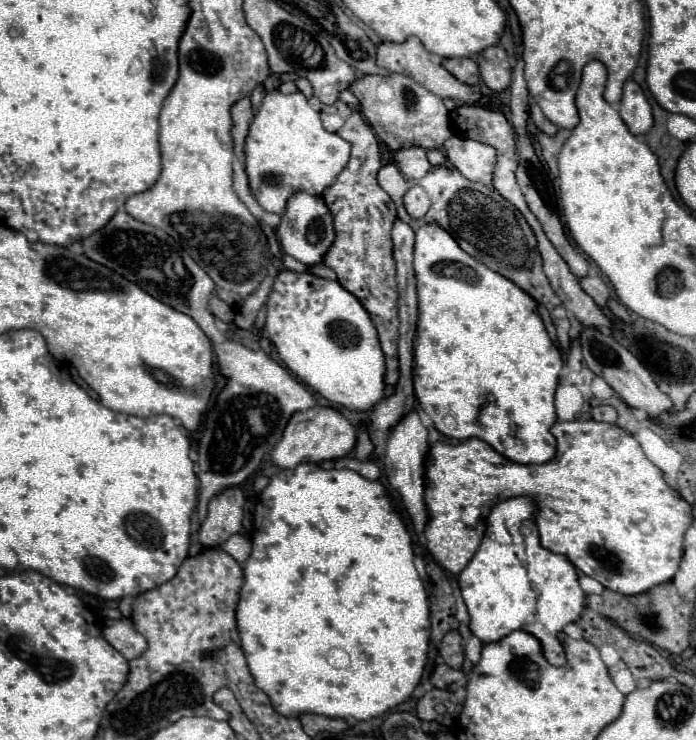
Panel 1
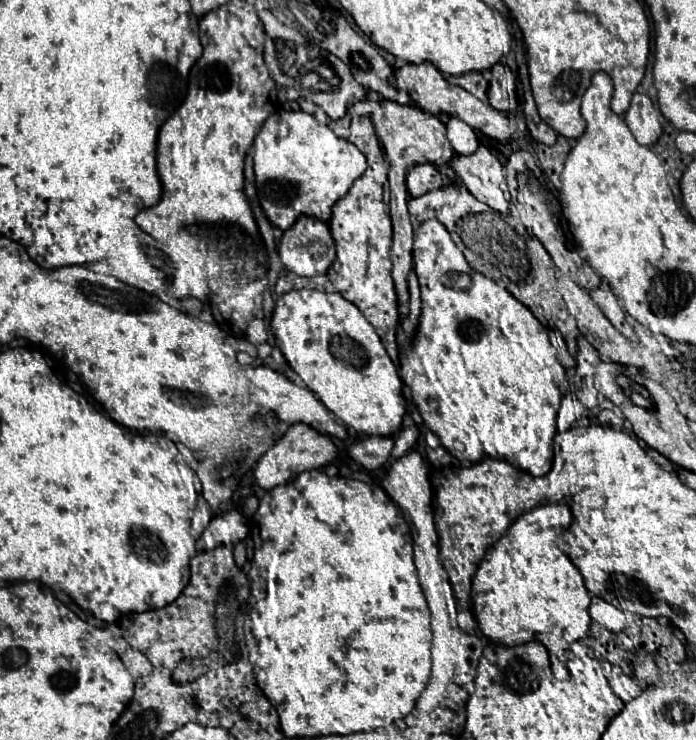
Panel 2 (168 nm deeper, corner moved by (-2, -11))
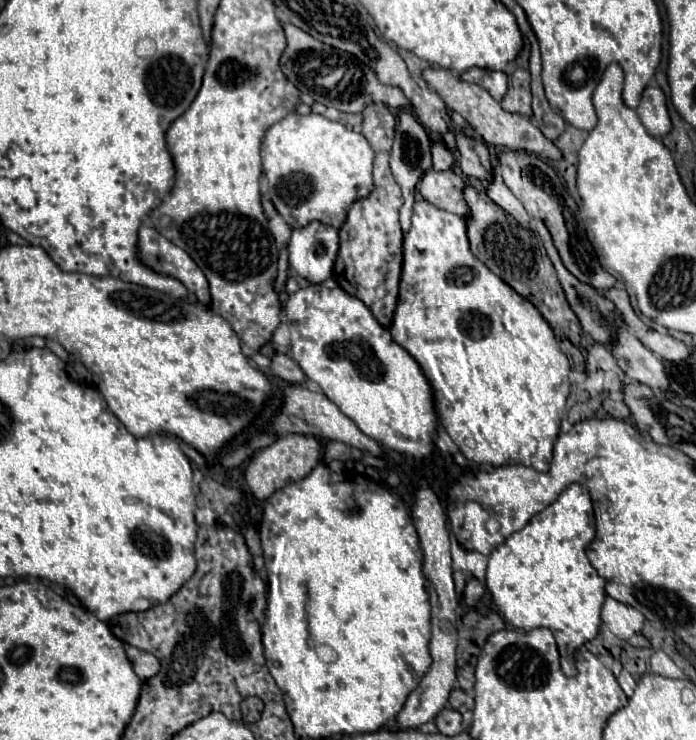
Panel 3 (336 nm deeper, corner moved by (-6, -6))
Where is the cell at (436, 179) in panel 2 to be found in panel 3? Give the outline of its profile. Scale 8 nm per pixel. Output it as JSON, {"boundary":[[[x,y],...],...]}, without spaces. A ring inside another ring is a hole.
{"boundary":[[[452,169],[448,171],[426,171],[418,191],[424,199],[428,199],[432,205],[446,209],[454,215],[460,217],[472,217],[470,207],[464,199],[464,179],[460,175],[456,175]]]}

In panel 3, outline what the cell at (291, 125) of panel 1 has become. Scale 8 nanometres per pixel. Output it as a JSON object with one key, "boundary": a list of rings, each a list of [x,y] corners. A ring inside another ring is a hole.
{"boundary":[[[286,115],[274,123],[262,141],[262,165],[276,211],[298,229],[312,221],[340,229],[354,201],[372,193],[374,151],[362,133],[324,115]]]}

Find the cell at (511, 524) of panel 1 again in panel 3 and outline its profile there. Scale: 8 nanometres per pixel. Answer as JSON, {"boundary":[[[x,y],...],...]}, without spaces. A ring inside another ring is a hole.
{"boundary":[[[574,483],[570,485],[552,505],[548,505],[542,513],[532,517],[522,531],[512,533],[502,545],[498,545],[490,553],[488,571],[486,571],[486,587],[492,593],[492,599],[506,619],[508,625],[520,627],[524,631],[536,627],[548,627],[558,643],[562,671],[572,677],[576,675],[574,653],[586,641],[592,641],[600,629],[600,611],[606,599],[606,579],[598,575],[598,571],[590,565],[586,557],[586,547],[594,539],[594,507],[588,495],[588,489]]]}

